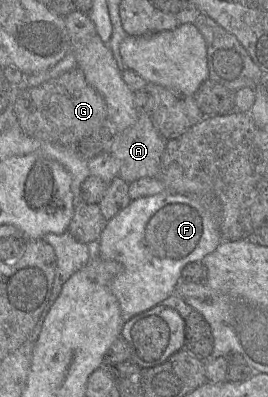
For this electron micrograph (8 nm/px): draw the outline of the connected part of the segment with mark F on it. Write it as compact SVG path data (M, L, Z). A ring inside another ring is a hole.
M173 192L137 198L107 221L98 239L99 256L114 260L123 266L123 271L111 281L111 292L117 298L123 320L145 312L175 293L181 281L181 271L192 262L201 262L222 242L218 220L200 199Z

